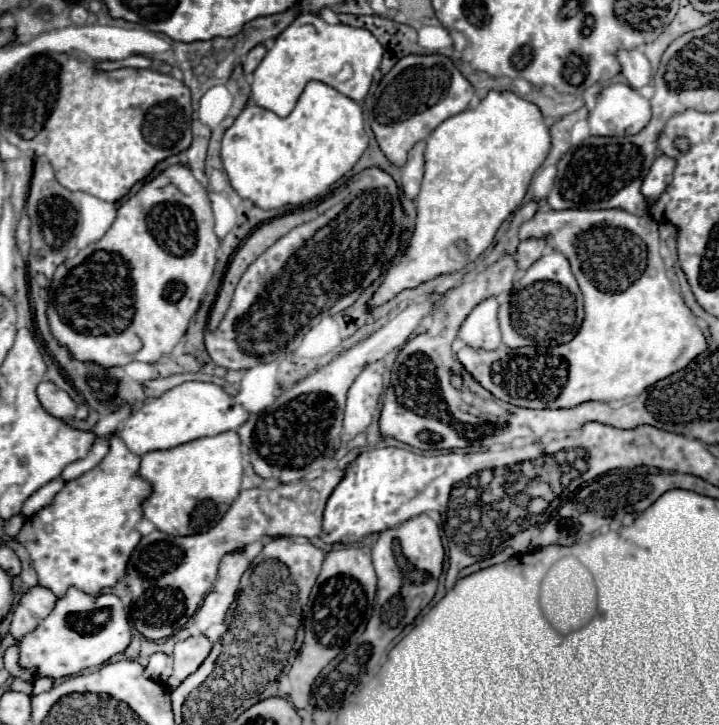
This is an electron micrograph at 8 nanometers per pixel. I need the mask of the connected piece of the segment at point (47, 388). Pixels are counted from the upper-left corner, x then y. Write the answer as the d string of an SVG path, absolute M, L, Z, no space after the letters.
M41 382L37 388L37 396L41 406L53 414L55 418L61 418L65 422L73 422L77 404L75 400L61 388L57 388L53 382Z

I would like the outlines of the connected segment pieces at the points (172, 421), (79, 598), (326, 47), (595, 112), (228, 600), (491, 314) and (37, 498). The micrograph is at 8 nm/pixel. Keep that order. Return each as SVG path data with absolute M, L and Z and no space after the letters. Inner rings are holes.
M183 382L157 400L143 404L137 408L125 422L123 428L113 430L111 436L121 438L127 448L139 456L153 452L153 450L167 450L175 448L179 444L203 438L203 436L215 436L227 430L237 430L247 420L247 412L231 400L231 396L207 382Z
M71 586L63 598L57 598L51 614L19 640L19 664L21 668L35 670L39 678L59 680L105 664L111 656L121 654L129 642L127 610L115 594L99 594L93 598Z
M303 12L295 18L291 26L287 26L273 46L267 50L265 58L253 72L251 84L251 100L275 112L277 116L287 116L293 108L297 98L301 96L305 84L309 80L321 80L327 86L339 90L341 94L349 96L355 102L363 102L369 92L373 72L379 68L383 56L383 46L379 40L365 28L353 28L347 24L327 24L313 12ZM343 64L353 66L353 78L347 82L339 82L335 74L341 70Z
M609 84L589 112L593 136L631 136L649 124L651 106L629 84Z
M235 550L225 554L219 566L217 580L195 614L198 632L205 634L212 643L213 638L221 638L228 629L225 623L225 612L235 600L241 574L247 570L247 566L249 566L247 550ZM199 624L207 624L207 630L201 632Z
M487 298L481 304L477 304L461 324L459 338L473 348L497 350L501 346L497 308L499 304L495 298Z
M55 478L53 482L47 482L45 486L41 486L33 496L29 496L29 498L25 500L25 504L23 504L23 508L21 508L21 516L29 518L29 516L33 516L37 510L45 508L45 506L53 500L53 496L61 490L63 484L65 484L63 478Z

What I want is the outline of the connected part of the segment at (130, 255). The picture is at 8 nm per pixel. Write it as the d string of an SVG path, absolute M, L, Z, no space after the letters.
M145 180L142 187L137 194L133 194L131 198L127 198L119 210L117 210L117 218L113 222L113 226L107 230L107 234L95 242L95 244L89 244L87 248L79 250L79 254L71 260L65 260L55 276L53 276L53 284L51 284L51 296L53 296L53 302L49 302L49 308L47 308L47 316L49 316L49 324L51 324L51 332L53 336L71 352L73 358L81 360L81 362L95 362L103 368L111 368L111 366L125 366L127 362L133 360L133 354L137 350L141 350L143 346L159 346L159 356L165 352L163 346L177 346L179 340L185 336L187 332L187 326L189 326L189 320L191 316L197 312L199 308L199 302L203 300L205 296L205 290L207 290L207 284L213 276L213 268L215 268L215 262L217 262L217 248L219 248L219 238L215 236L215 230L213 230L213 212L211 212L211 202L207 198L207 194L183 194L181 190L177 190L175 186L155 186L155 182Z

